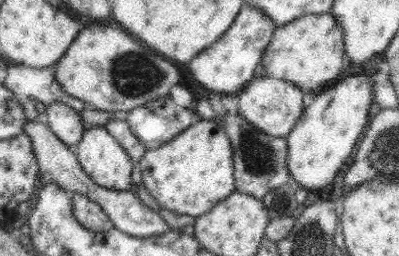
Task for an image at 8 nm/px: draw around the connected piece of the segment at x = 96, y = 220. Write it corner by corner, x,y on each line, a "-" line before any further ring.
73,192
70,197
73,216
83,228
93,232
105,232
115,228
105,211
96,202
87,198
87,195

